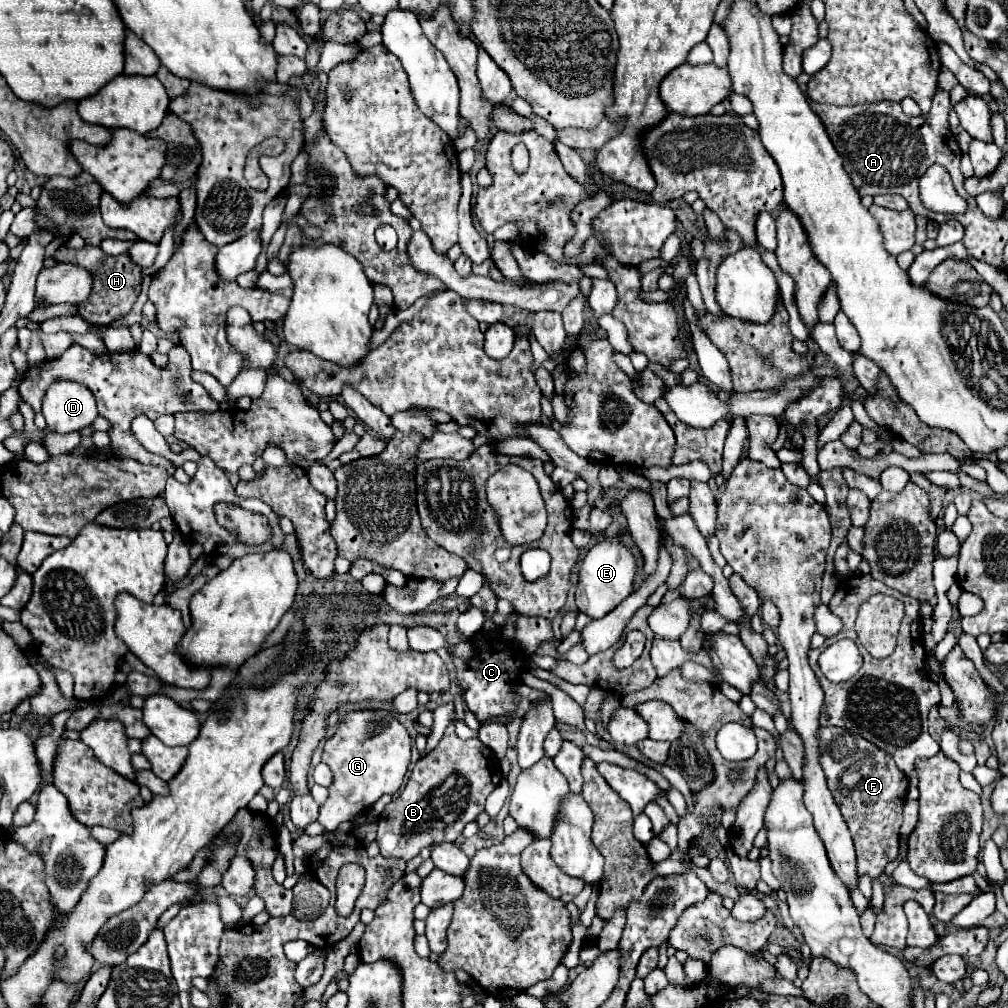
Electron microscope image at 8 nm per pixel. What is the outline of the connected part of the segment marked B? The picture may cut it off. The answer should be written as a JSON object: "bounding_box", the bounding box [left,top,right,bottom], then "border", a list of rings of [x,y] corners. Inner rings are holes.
{"bounding_box":[378,724,502,860],"border":[[[450,724],[438,746],[420,758],[410,774],[404,792],[392,800],[380,814],[378,838],[382,856],[412,860],[424,846],[434,842],[454,842],[466,822],[474,820],[482,810],[486,796],[500,784],[502,770],[496,754],[478,738],[462,740]]]}

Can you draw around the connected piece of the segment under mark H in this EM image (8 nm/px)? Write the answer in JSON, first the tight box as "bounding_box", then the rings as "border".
{"bounding_box":[54,246,142,324],"border":[[[60,246],[58,252],[54,254],[54,258],[58,262],[76,262],[76,264],[84,266],[86,270],[90,270],[94,274],[94,290],[92,290],[90,298],[80,304],[80,312],[78,312],[84,320],[88,320],[92,324],[112,324],[112,322],[116,322],[118,318],[122,318],[126,314],[126,310],[132,308],[132,304],[136,302],[136,298],[140,294],[142,268],[134,266],[128,252],[118,254],[118,256],[108,256],[98,246],[84,246],[80,250]]]}

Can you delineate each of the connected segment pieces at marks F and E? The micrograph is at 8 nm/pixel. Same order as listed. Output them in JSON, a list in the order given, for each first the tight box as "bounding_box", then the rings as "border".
[{"bounding_box":[818,728,908,878],"border":[[[820,728],[818,734],[822,750],[820,764],[826,772],[832,798],[852,832],[858,874],[870,874],[876,878],[884,872],[884,866],[898,856],[898,830],[902,826],[908,778],[896,768],[890,754],[884,754],[878,746],[846,728]]]},{"bounding_box":[576,536,636,618],"border":[[[620,536],[604,538],[596,542],[578,562],[578,584],[576,584],[576,606],[580,612],[590,618],[602,618],[610,610],[614,610],[634,586],[636,576],[636,556],[632,550],[620,540]]]}]

